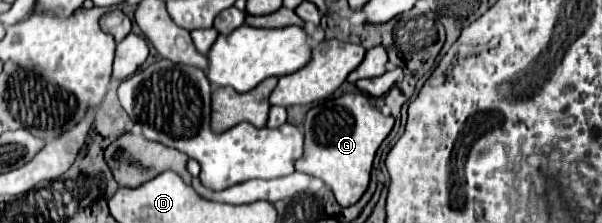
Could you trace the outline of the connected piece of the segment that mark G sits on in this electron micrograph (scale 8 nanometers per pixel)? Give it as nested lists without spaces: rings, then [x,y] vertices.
[[[344,94],[312,106],[304,120],[304,154],[296,160],[296,170],[324,180],[340,206],[352,206],[366,192],[370,170],[378,146],[394,126],[392,116],[384,116],[370,106],[364,94]]]

